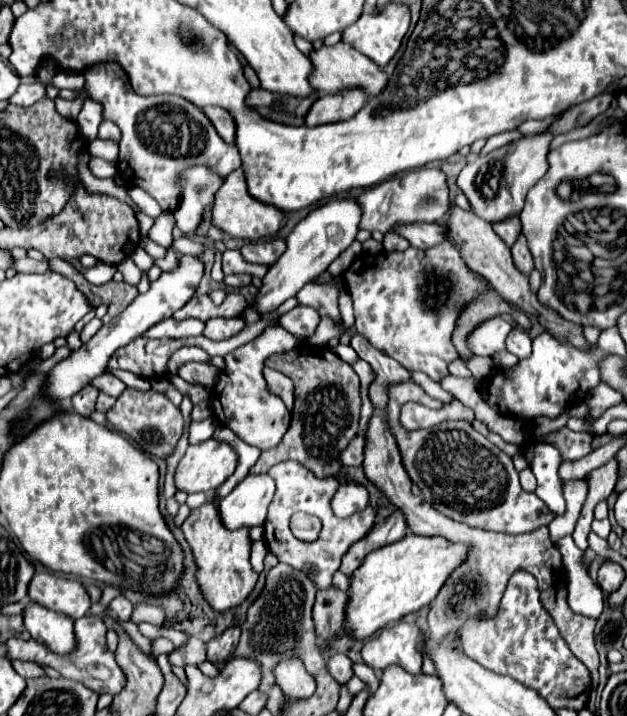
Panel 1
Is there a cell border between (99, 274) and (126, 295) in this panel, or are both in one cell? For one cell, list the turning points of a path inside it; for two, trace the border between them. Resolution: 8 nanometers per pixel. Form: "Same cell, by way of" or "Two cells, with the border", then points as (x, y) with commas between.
Two cells, with the border (69, 262), (94, 286), (103, 286), (113, 280)

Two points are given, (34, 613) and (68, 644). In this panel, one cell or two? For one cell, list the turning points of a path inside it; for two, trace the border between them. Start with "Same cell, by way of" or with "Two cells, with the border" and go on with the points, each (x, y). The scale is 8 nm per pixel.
Same cell, by way of (58, 632)

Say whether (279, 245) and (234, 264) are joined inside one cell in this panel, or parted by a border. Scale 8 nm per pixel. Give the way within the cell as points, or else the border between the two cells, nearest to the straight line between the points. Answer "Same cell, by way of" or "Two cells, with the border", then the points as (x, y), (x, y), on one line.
Two cells, with the border (240, 250), (241, 254), (243, 255), (243, 258), (247, 262), (268, 266)

